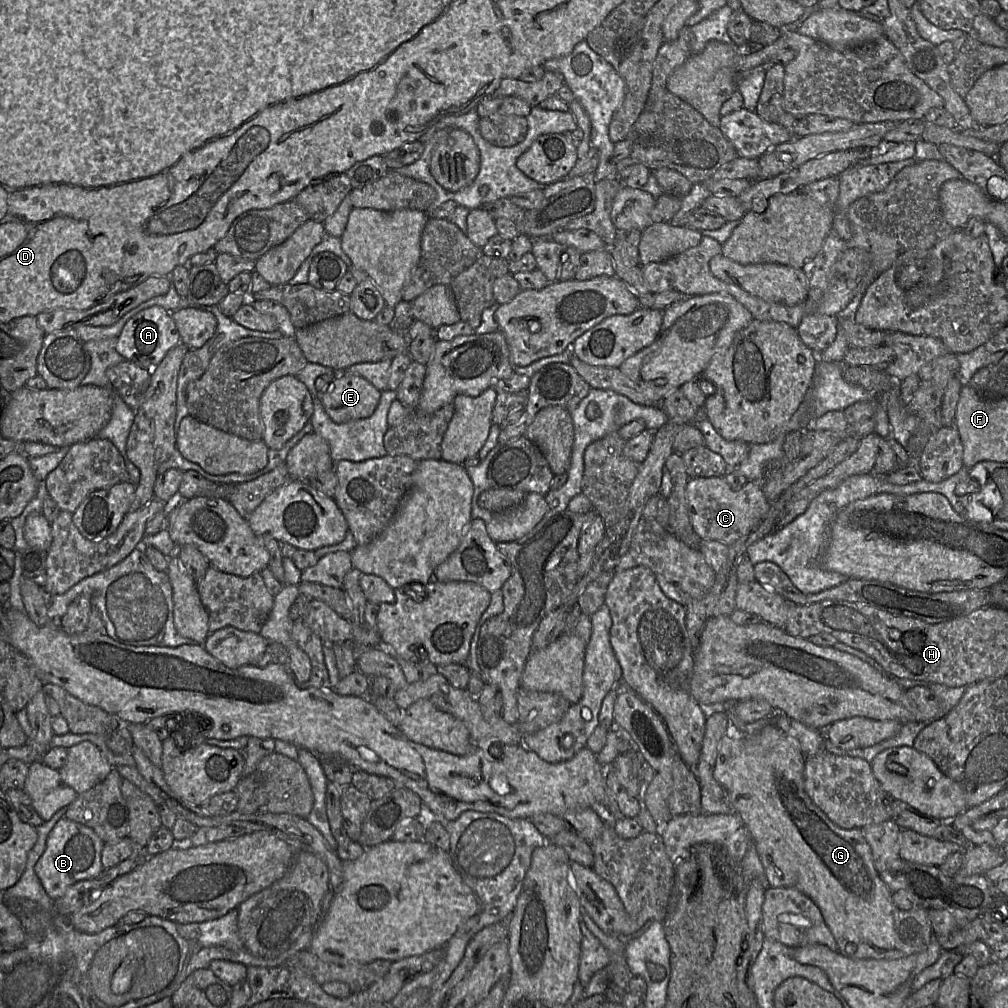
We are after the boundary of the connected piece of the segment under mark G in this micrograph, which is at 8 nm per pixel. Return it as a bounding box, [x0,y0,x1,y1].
[713,724,933,960]

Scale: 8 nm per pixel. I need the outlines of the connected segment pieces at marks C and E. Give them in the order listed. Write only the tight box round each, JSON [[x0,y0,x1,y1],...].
[[686,477,771,546],[320,375,381,424]]

